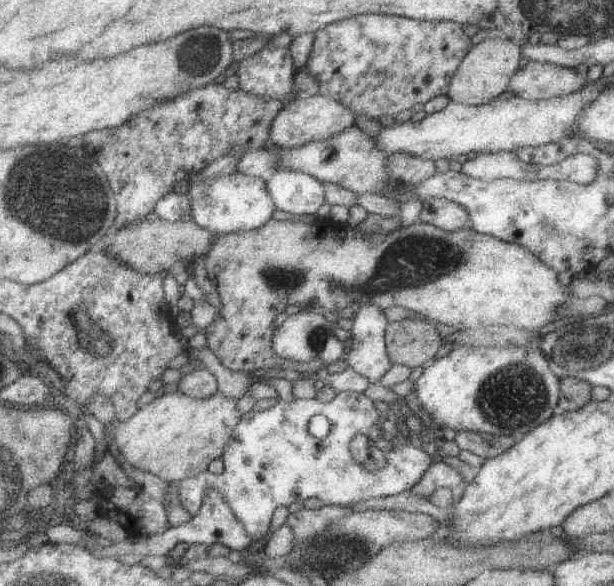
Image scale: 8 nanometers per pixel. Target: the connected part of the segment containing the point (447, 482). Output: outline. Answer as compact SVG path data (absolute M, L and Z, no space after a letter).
M438 461L433 463L431 469L424 474L424 478L413 488L412 492L422 498L429 499L440 488L454 488L464 482L464 476L460 470Z

